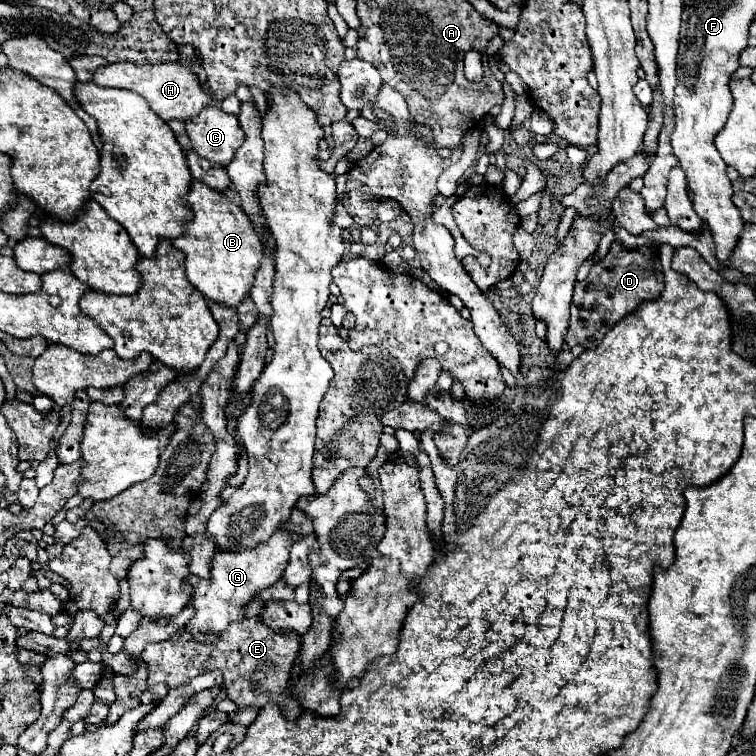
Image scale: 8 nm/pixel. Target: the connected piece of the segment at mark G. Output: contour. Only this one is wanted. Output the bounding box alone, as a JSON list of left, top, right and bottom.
[187,528,291,642]

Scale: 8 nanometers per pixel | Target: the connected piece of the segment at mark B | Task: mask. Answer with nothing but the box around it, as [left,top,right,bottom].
[171,180,263,306]

